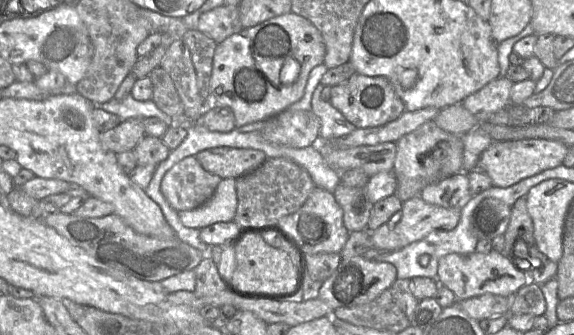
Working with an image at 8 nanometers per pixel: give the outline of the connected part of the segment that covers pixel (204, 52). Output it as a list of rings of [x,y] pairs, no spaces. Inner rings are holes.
[[[188,30],[181,40],[187,45],[196,72],[199,93],[205,103],[210,96],[213,56],[217,43],[203,32]]]

